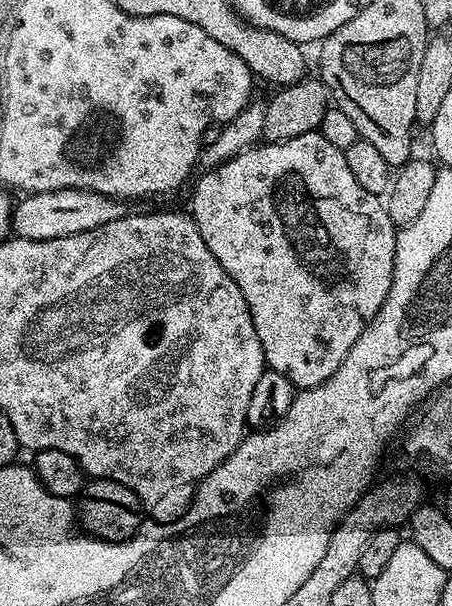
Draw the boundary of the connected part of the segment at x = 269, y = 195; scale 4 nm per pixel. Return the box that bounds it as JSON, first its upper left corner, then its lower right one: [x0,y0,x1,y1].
[189,131,397,389]

